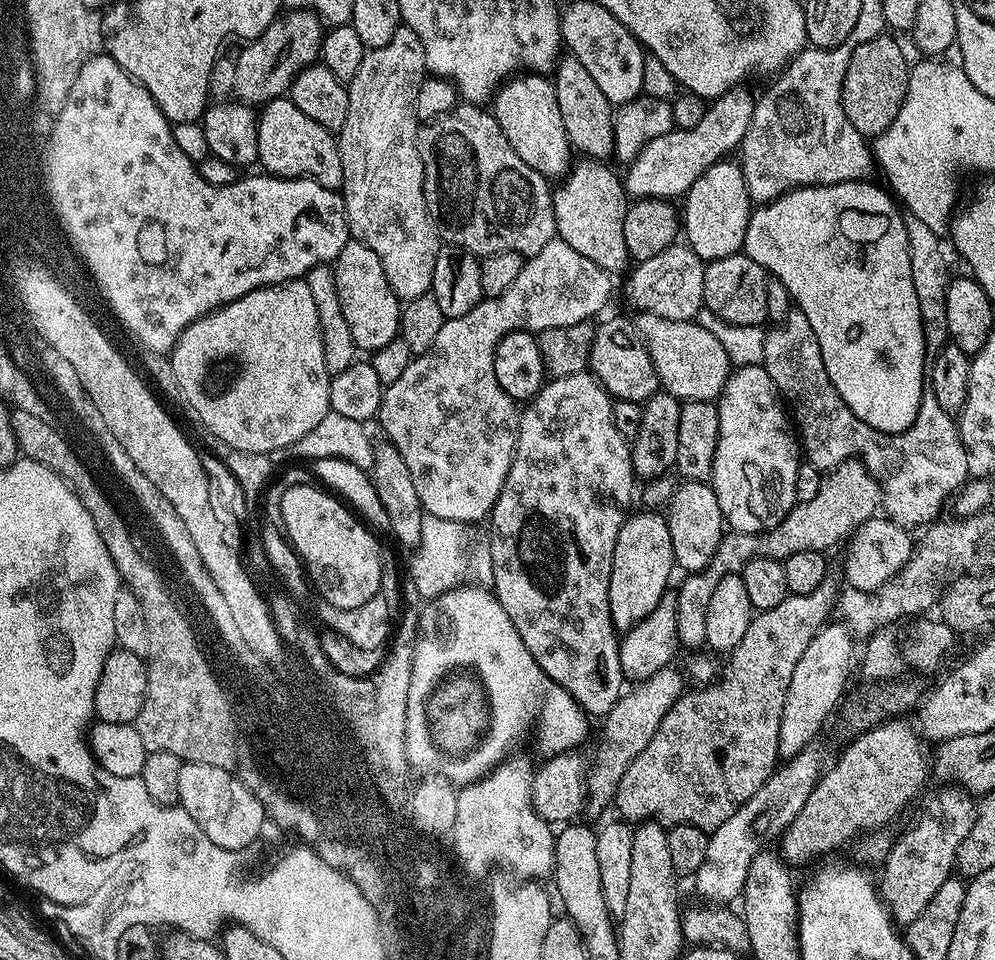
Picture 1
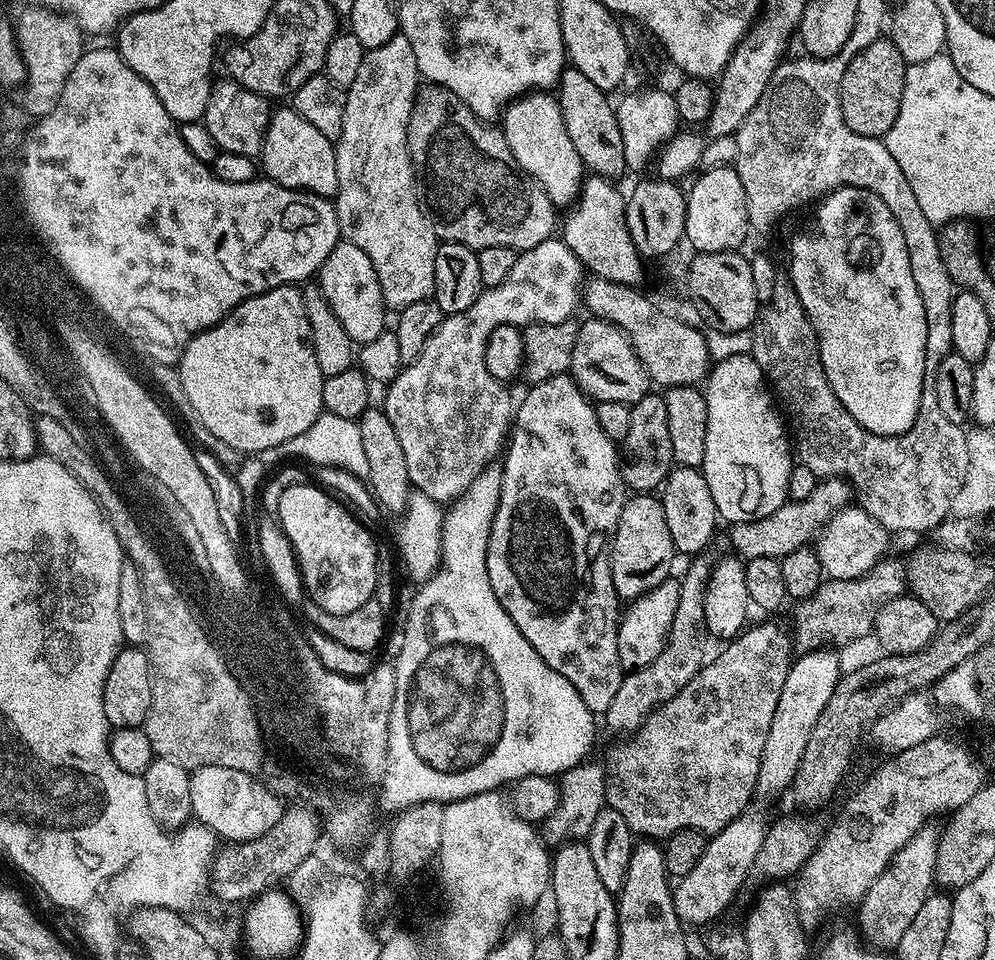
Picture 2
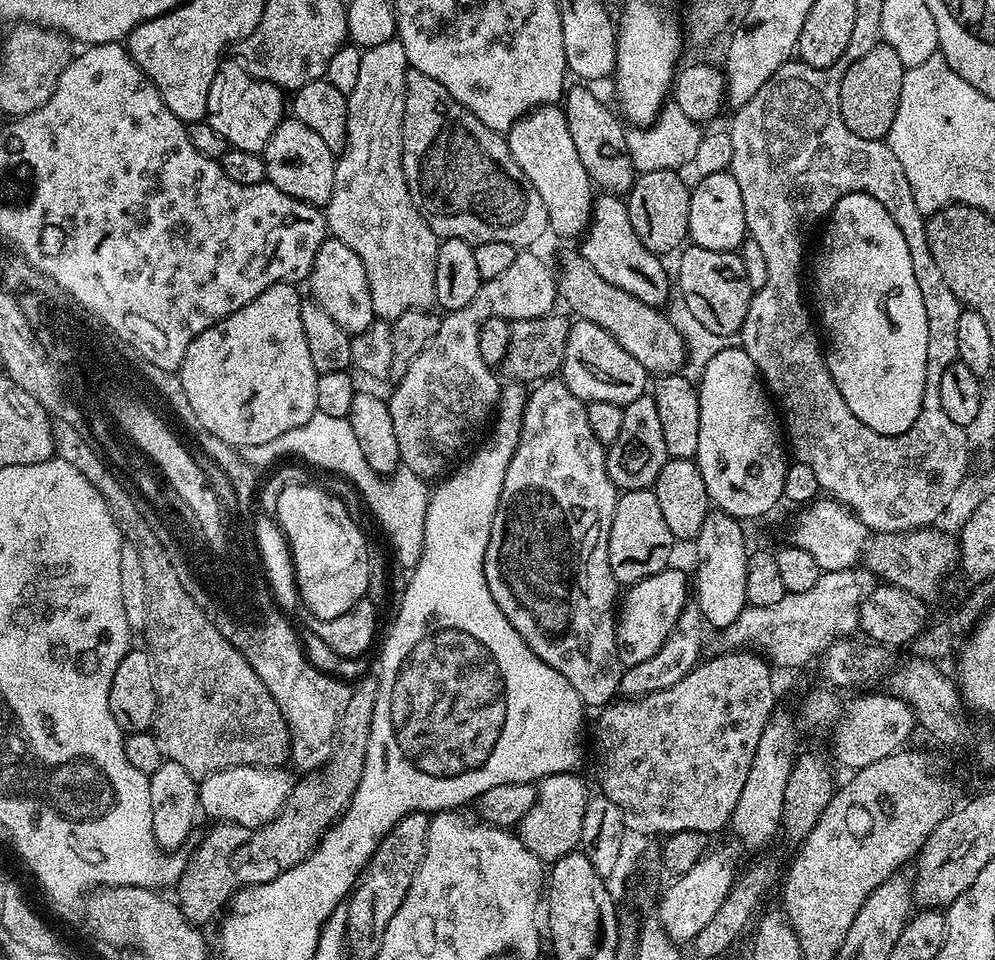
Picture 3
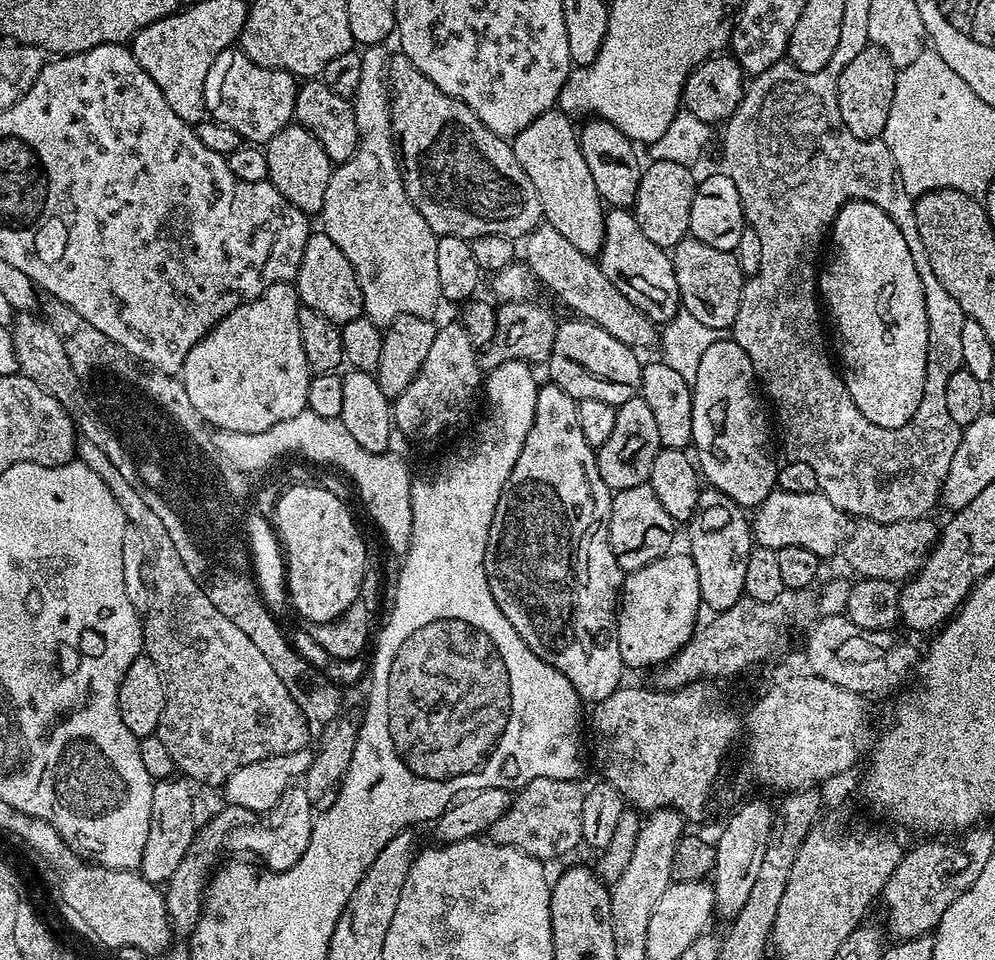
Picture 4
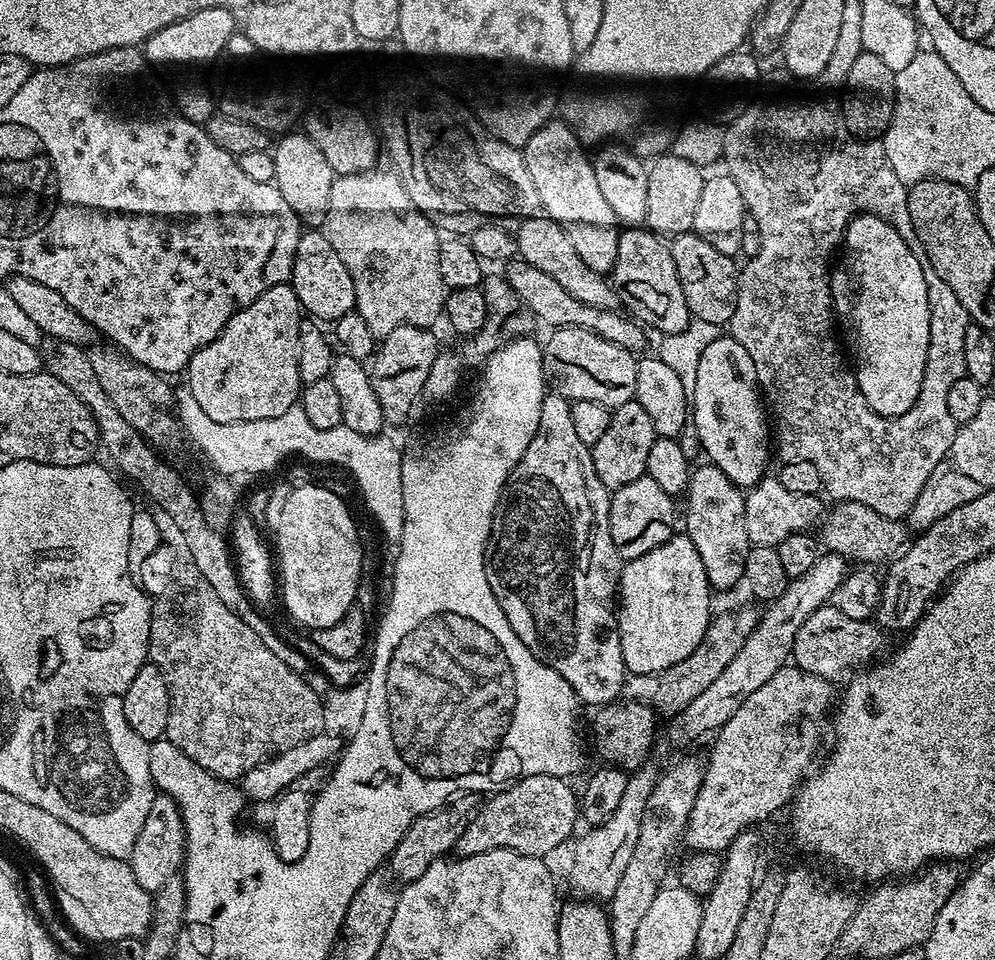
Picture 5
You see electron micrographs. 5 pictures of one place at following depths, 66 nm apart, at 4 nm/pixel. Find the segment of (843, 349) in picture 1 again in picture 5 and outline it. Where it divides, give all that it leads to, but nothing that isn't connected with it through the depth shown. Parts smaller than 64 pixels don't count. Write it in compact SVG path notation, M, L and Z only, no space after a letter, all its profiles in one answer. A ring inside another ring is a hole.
M855 216L848 223L848 228L844 231L844 239L842 241L844 261L840 264L840 269L831 273L828 285L832 291L832 306L835 315L841 321L848 320L848 324L852 327L852 336L856 339L856 364L854 360L854 371L856 381L862 390L862 394L866 398L866 402L880 416L901 416L906 414L906 410L910 410L910 406L914 406L914 402L918 398L918 390L922 386L922 378L924 377L924 367L926 366L926 354L928 353L928 343L930 342L930 306L928 305L928 291L926 290L926 277L922 275L922 266L918 262L918 258L914 254L914 250L910 250L910 246L902 238L902 234L898 234L898 230L894 230L894 226L890 226L890 222L886 222L877 216Z

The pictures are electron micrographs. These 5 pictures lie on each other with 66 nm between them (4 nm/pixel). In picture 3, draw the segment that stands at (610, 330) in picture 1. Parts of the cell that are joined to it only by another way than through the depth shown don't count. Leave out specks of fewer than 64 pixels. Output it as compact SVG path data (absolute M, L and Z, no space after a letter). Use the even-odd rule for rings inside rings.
M573 319L570 323L570 334L566 338L566 354L562 358L562 366L558 373L559 379L582 401L614 402L621 406L634 402L634 398L645 395L650 388L650 373L644 369L631 354L626 354L618 342L602 326L594 326L589 320Z

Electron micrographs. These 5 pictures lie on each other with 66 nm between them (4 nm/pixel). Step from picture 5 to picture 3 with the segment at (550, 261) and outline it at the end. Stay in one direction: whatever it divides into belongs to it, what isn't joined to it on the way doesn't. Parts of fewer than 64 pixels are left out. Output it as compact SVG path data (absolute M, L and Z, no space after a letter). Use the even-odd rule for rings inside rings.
M572 250L558 263L558 296L576 311L581 320L594 322L594 326L602 326L631 354L650 374L676 374L685 367L686 347L682 334L675 329L661 309L646 306L646 302L638 302L634 294L626 294L626 290L618 290L614 282L606 282L590 262L581 256L579 251Z

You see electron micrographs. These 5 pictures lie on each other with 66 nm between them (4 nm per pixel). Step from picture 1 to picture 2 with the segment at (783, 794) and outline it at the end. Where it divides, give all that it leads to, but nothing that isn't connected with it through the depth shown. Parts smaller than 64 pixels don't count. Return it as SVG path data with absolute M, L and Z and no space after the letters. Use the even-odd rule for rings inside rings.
M745 810L738 818L734 818L734 822L730 822L730 826L715 833L709 839L702 858L698 858L698 866L694 866L690 874L679 877L672 897L676 912L685 925L711 925L716 922L711 920L718 919L731 906L732 899L739 894L740 887L744 884L744 879L749 879L754 857L757 856L758 850L762 850L762 842L769 825L762 813L752 811Z

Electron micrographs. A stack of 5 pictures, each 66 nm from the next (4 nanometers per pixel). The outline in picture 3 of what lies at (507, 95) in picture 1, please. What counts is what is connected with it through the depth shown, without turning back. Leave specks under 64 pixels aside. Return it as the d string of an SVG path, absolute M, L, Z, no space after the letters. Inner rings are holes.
M546 104L543 108L535 108L533 112L527 112L506 133L506 139L510 146L510 154L514 154L514 162L522 166L522 174L534 182L534 190L542 197L542 206L546 206L548 215L548 227L560 236L576 236L587 232L588 224L592 221L592 209L594 207L594 185L592 179L586 174L586 166L582 166L582 158L578 158L578 149L574 146L574 138L570 138L570 126L566 122L566 114L563 107Z

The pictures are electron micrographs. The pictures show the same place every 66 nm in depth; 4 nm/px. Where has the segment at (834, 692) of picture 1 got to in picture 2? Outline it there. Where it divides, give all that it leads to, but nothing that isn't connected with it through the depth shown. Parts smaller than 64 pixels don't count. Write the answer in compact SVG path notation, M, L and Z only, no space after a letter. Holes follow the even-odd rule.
M825 646L814 652L797 655L792 662L792 669L786 674L786 683L782 685L782 694L778 697L778 707L774 709L774 722L770 722L770 734L766 734L766 750L762 750L762 766L758 766L758 782L755 795L776 796L787 789L798 770L798 762L802 762L802 754L806 754L806 742L810 742L810 734L826 706L830 702L830 694L834 694L834 686L838 686L842 675L839 651Z

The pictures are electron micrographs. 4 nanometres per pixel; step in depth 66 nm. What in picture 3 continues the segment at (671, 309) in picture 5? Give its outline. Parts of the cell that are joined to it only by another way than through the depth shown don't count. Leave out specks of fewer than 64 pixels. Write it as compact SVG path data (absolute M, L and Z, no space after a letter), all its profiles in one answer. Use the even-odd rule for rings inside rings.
M600 194L595 197L592 209L592 221L587 232L583 233L578 251L581 256L606 278L606 282L614 282L618 290L626 290L626 294L634 294L638 302L646 302L646 306L663 309L674 292L674 284L670 272L664 269L659 255L651 252L642 244L642 238L634 234L634 226L630 226L630 214L627 203L619 196Z

